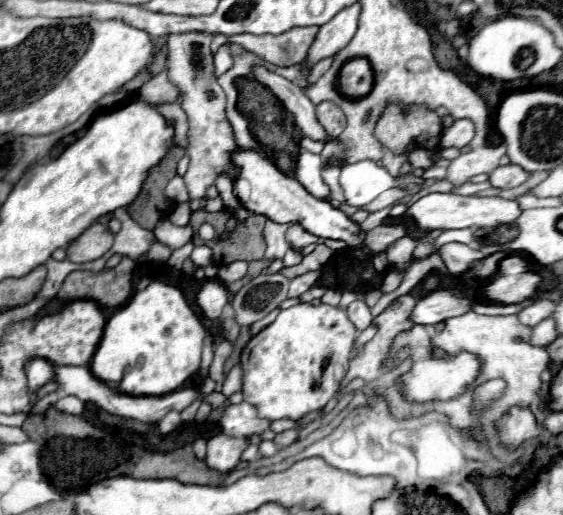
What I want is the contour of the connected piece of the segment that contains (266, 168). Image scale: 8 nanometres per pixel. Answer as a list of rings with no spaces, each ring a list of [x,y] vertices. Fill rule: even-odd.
[[[240,149],[236,155],[232,155],[232,161],[240,167],[240,175],[234,183],[234,193],[238,195],[240,203],[248,207],[248,211],[264,215],[274,223],[300,223],[308,233],[316,237],[344,241],[350,247],[364,243],[366,233],[360,229],[358,223],[354,223],[330,201],[316,199],[314,195],[310,195],[294,177],[278,171],[278,167],[272,161],[264,159],[258,151]]]

